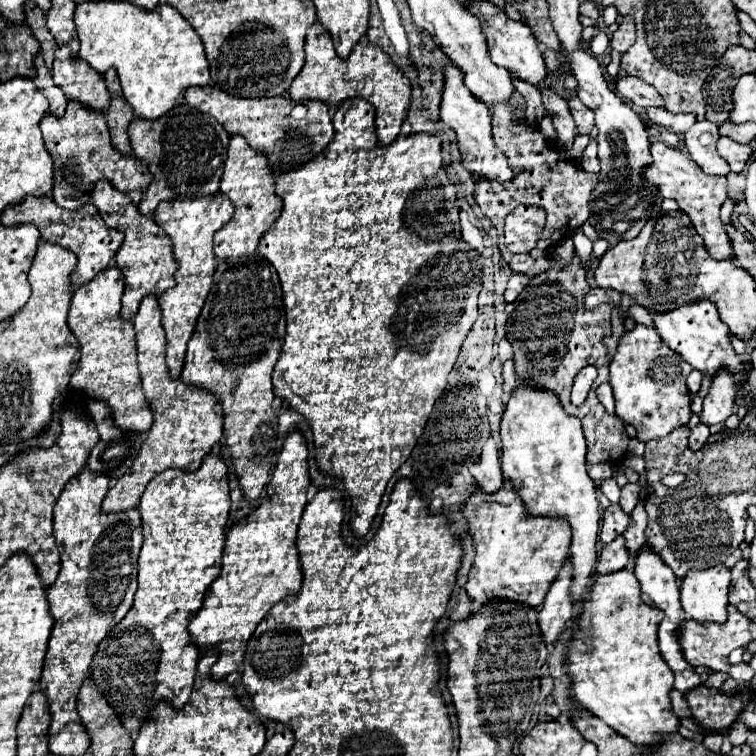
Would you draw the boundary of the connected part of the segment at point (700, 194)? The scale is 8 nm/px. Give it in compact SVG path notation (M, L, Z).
M660 141L650 143L650 155L652 155L652 163L642 169L642 181L654 185L662 197L670 197L670 199L678 201L680 209L684 213L688 213L688 217L692 219L692 225L696 227L698 235L702 235L706 251L712 257L716 257L716 259L734 257L730 239L728 239L728 235L722 227L722 219L720 219L720 205L728 197L726 195L726 177L704 173L702 167L698 167L682 151L666 147Z

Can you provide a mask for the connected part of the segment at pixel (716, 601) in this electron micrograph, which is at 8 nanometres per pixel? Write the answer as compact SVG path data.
M714 565L706 571L690 569L680 583L680 603L688 619L718 621L726 619L730 569Z

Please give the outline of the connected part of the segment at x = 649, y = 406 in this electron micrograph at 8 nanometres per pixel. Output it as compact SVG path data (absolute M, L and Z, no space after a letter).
M636 323L620 337L618 351L610 361L610 385L616 399L616 415L636 427L640 441L662 439L690 419L690 391L686 377L692 367L658 337L654 327Z

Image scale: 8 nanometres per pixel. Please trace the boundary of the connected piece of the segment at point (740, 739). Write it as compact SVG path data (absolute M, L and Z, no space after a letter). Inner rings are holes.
M737 719L736 723L734 723L732 727L730 727L728 739L730 740L732 745L734 744L733 746L739 746L746 742L748 734L749 731L747 730L745 724L742 723L740 719Z

